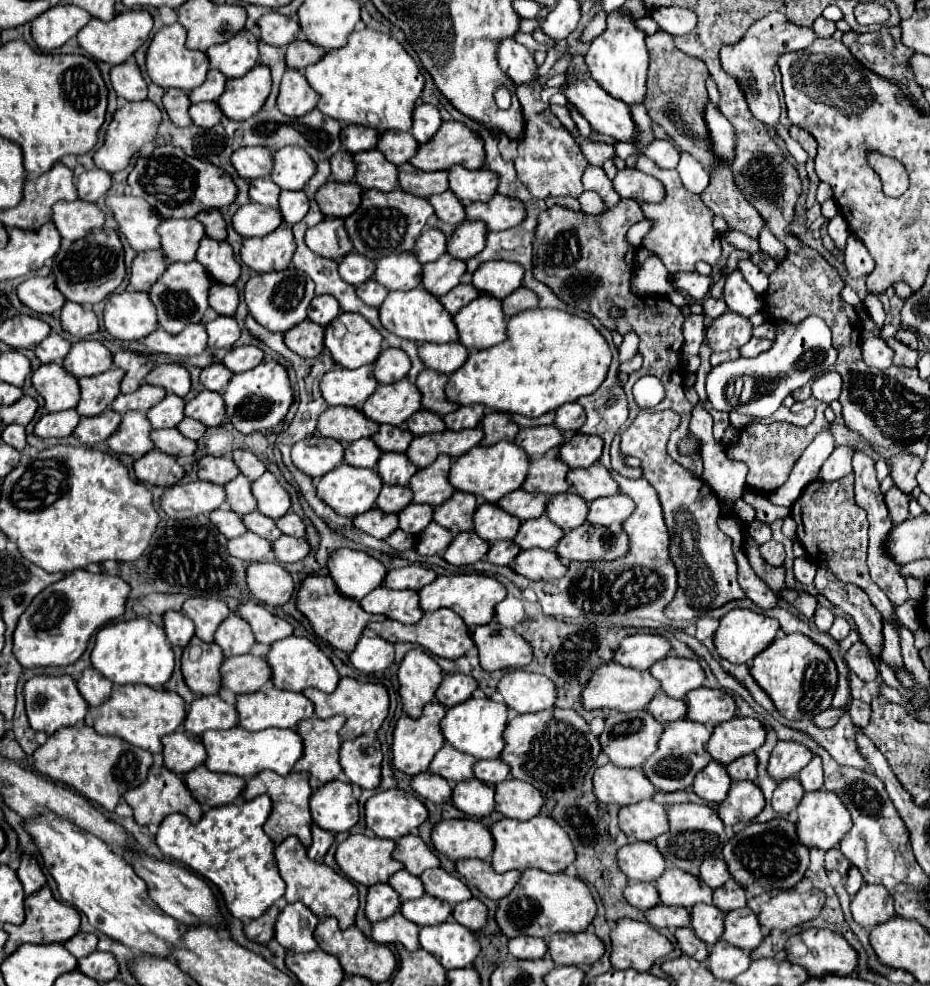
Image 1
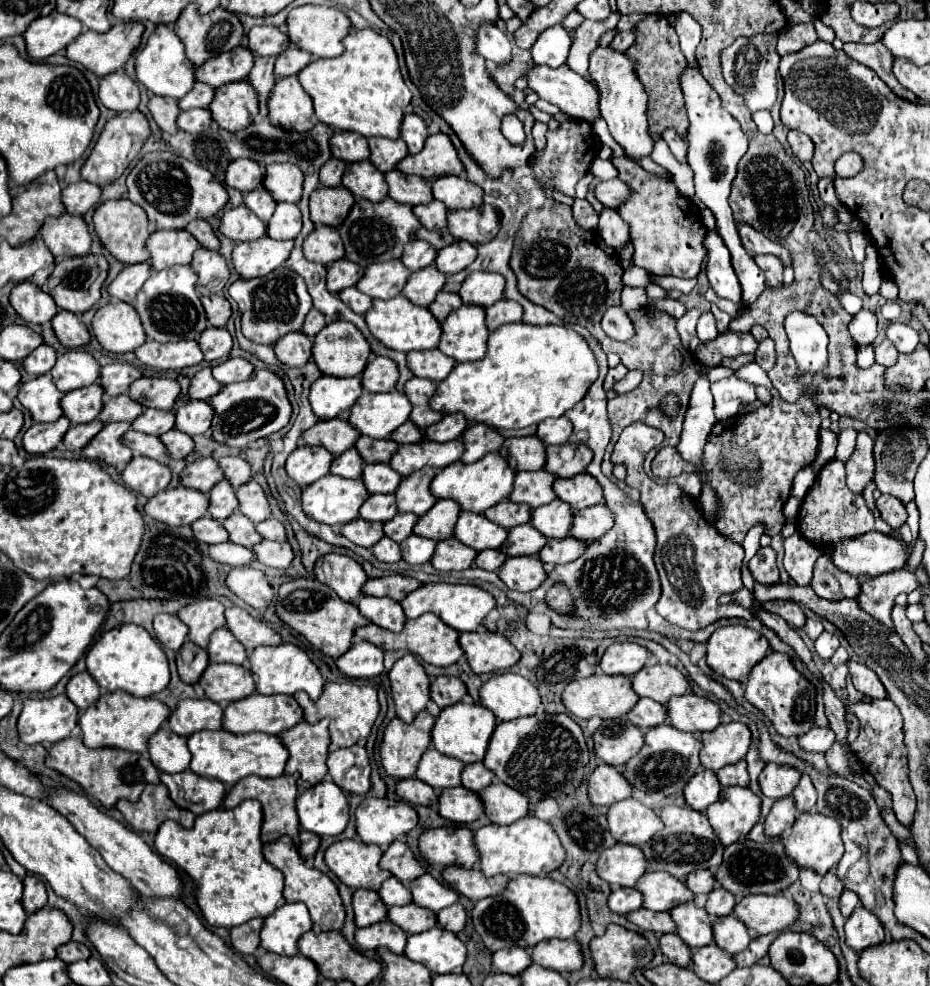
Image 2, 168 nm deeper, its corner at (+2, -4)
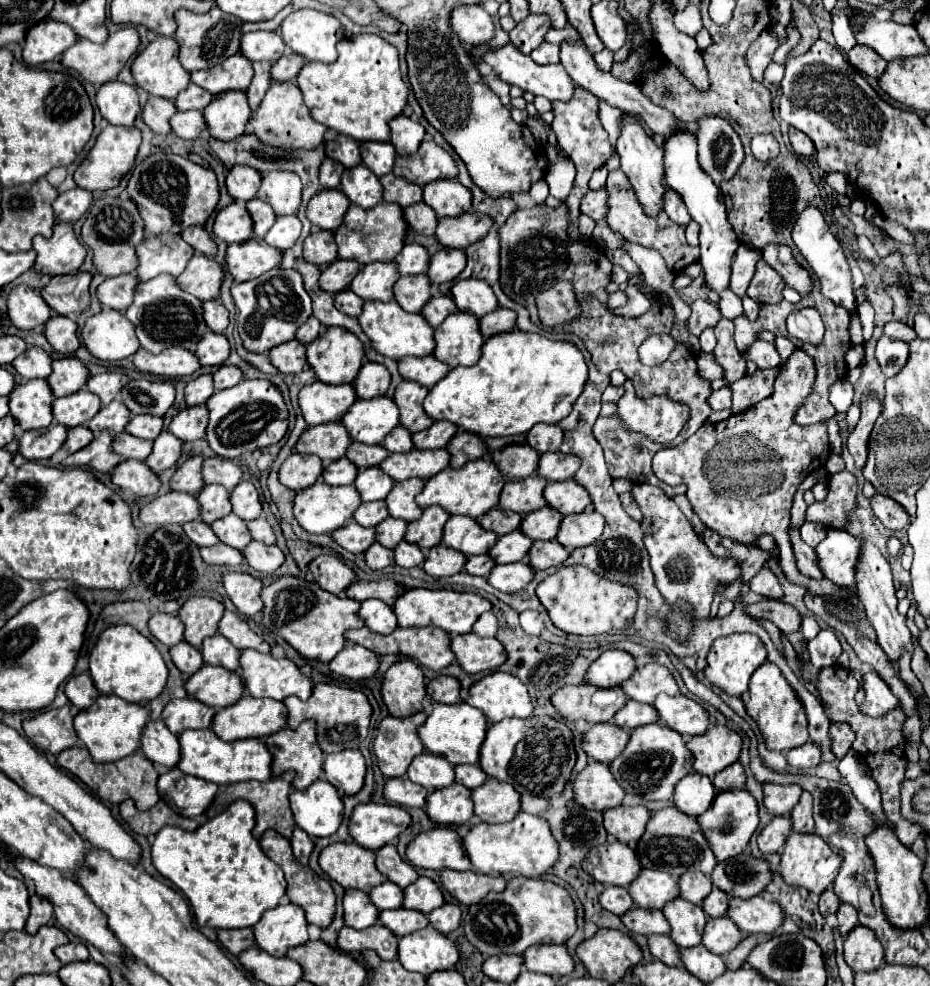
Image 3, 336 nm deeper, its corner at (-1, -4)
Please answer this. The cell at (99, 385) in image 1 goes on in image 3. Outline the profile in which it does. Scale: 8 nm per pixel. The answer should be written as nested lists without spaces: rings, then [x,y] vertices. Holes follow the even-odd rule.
[[[80,390],[76,394],[56,398],[52,402],[52,414],[58,424],[64,424],[66,428],[74,428],[84,424],[86,420],[94,418],[100,410],[100,398],[88,390]]]

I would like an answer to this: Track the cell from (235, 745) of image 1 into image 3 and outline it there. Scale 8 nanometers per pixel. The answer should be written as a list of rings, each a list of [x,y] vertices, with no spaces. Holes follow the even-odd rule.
[[[208,728],[208,730],[182,732],[178,736],[178,740],[180,740],[180,760],[178,760],[176,768],[188,776],[196,776],[206,782],[214,782],[218,786],[248,782],[248,780],[264,782],[264,780],[272,778],[272,772],[270,772],[272,754],[264,746],[264,742],[258,738],[224,742]]]

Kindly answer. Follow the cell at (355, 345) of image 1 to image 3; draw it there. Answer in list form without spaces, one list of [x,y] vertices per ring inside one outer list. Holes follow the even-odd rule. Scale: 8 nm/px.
[[[326,328],[324,334],[306,346],[306,360],[320,382],[348,384],[362,366],[364,348],[346,328]]]

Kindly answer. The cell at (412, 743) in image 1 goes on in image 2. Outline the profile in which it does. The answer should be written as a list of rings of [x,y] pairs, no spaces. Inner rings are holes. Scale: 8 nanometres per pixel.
[[[421,710],[411,724],[405,724],[399,718],[389,722],[381,740],[383,768],[389,776],[399,780],[415,776],[417,764],[431,744],[433,724],[435,716],[427,710]]]

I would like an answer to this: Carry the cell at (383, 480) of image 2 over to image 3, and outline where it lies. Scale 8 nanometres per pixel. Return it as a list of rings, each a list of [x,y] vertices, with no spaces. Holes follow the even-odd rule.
[[[372,466],[358,472],[354,486],[356,490],[360,490],[362,502],[372,502],[372,500],[384,500],[392,490],[394,480],[388,474],[380,472],[378,466]]]

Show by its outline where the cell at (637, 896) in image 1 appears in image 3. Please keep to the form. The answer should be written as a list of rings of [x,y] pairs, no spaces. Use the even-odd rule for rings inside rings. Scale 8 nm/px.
[[[606,886],[604,892],[600,894],[600,906],[612,914],[622,916],[632,908],[632,898],[628,896],[626,888],[616,888],[616,886]]]

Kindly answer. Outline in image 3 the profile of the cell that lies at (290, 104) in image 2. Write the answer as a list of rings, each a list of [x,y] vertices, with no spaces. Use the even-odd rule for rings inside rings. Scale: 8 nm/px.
[[[272,82],[264,100],[250,116],[250,132],[256,134],[262,144],[276,148],[318,148],[324,140],[326,126],[310,118],[296,82]]]

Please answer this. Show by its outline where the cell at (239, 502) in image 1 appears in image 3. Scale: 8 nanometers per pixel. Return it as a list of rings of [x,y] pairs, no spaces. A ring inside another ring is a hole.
[[[210,484],[204,486],[198,494],[198,504],[200,504],[200,518],[206,524],[212,524],[218,518],[228,516],[230,510],[230,500],[228,500],[228,492],[224,488],[220,488],[220,484]]]

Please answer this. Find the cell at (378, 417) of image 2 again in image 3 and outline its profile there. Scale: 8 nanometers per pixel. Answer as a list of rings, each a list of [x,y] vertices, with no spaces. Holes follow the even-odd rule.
[[[378,396],[372,400],[356,400],[344,414],[342,424],[346,426],[352,440],[362,444],[382,444],[384,436],[398,426],[400,412],[392,398]]]

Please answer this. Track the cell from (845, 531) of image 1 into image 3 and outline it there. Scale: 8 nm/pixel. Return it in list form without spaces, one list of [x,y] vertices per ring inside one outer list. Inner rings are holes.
[[[842,470],[828,478],[828,498],[824,502],[814,502],[806,510],[808,522],[824,522],[830,528],[842,528],[848,512],[854,508],[856,500],[856,478]]]

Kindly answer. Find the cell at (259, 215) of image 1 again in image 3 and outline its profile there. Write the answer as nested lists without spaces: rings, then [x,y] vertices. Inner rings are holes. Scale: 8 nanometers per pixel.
[[[236,200],[236,202],[222,208],[216,214],[214,234],[216,234],[216,238],[224,240],[226,244],[246,242],[246,240],[250,240],[254,236],[252,226],[254,224],[252,224],[252,218],[248,216],[248,210],[246,210],[244,202]]]

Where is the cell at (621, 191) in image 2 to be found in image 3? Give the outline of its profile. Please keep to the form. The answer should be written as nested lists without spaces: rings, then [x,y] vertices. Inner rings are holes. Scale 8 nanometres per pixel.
[[[596,190],[596,192],[586,192],[582,202],[580,202],[580,212],[590,216],[594,222],[602,220],[608,212],[608,206],[606,206],[606,190]]]

